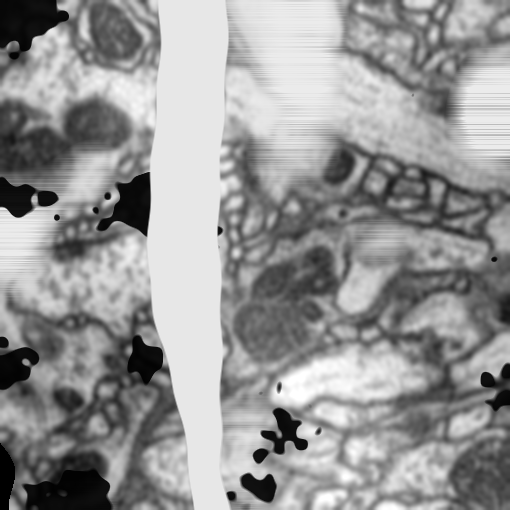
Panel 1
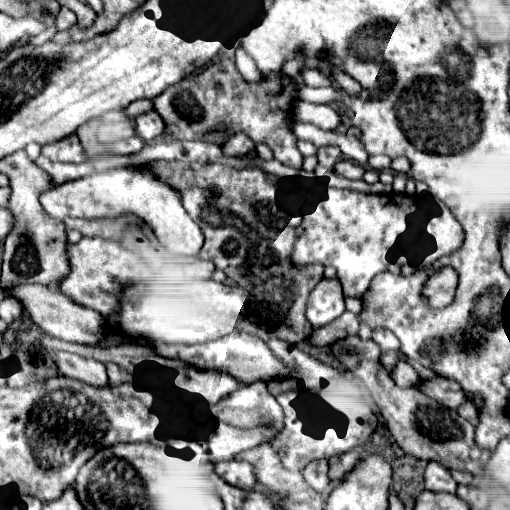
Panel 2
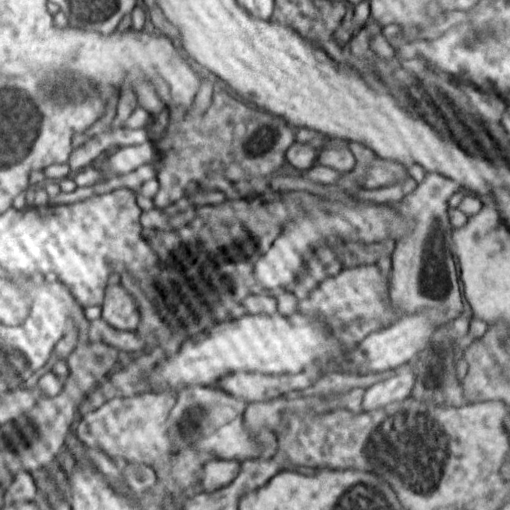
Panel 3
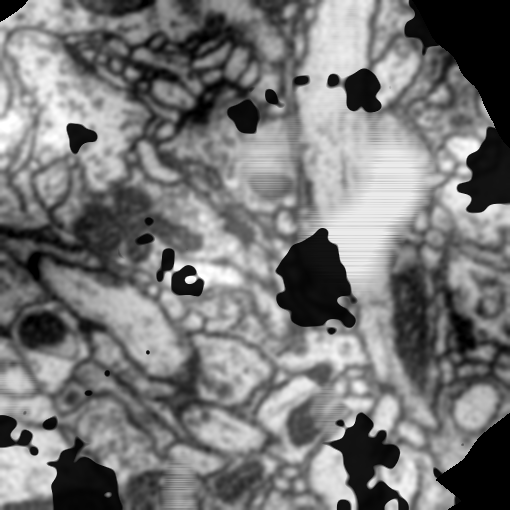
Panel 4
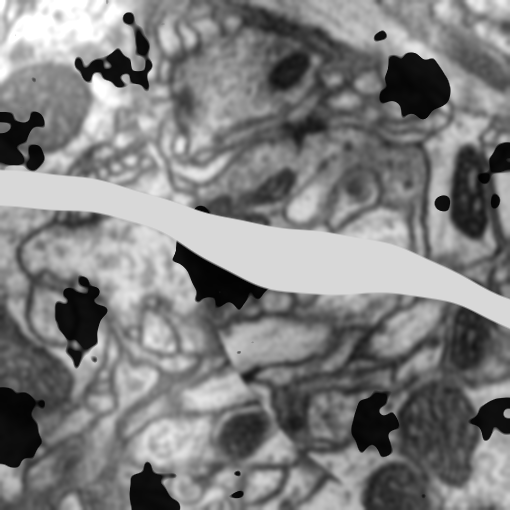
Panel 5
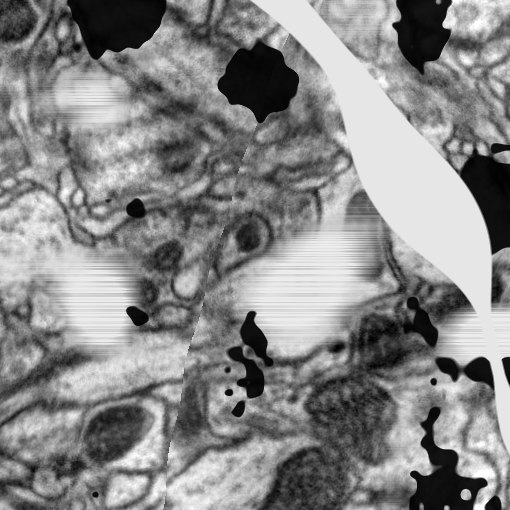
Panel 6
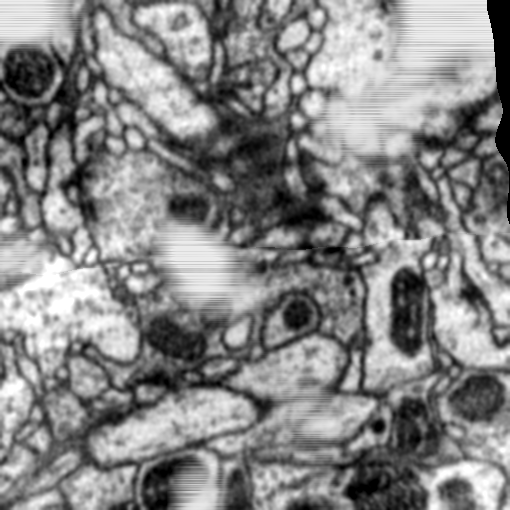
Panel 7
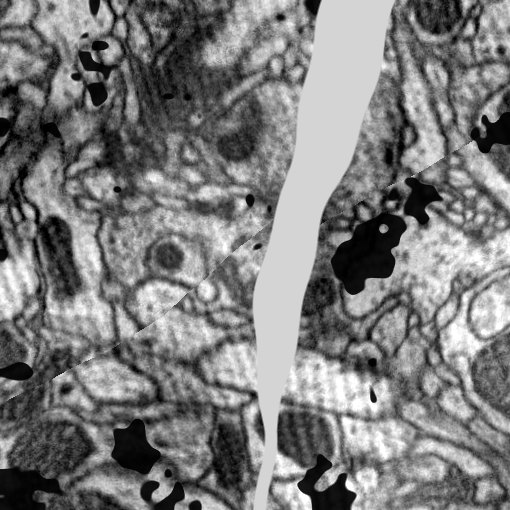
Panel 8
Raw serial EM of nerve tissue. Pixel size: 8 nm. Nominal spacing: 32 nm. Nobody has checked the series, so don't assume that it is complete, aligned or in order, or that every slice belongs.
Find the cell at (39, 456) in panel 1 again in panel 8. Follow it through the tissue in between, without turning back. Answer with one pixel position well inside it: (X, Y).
(451, 402)

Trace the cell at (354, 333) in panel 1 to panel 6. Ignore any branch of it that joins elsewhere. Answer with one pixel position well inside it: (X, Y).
(169, 316)

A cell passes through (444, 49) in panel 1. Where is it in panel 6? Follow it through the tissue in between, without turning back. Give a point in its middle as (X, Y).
(336, 10)

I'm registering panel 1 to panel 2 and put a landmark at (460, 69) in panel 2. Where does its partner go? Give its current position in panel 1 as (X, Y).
(6, 125)

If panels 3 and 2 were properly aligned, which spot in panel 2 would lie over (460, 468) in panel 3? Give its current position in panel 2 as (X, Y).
(12, 448)

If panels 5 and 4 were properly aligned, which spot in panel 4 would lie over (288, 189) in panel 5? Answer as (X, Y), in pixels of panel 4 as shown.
(186, 250)

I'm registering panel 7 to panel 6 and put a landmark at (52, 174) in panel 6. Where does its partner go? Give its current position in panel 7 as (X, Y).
(66, 232)

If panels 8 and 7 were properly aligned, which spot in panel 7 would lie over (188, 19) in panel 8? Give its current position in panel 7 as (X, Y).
(219, 82)

